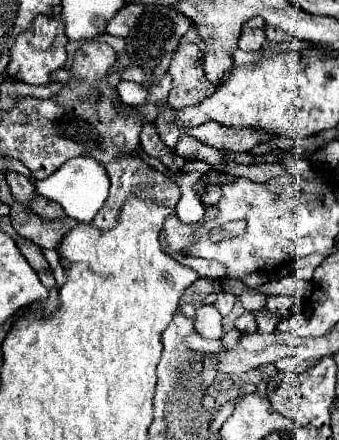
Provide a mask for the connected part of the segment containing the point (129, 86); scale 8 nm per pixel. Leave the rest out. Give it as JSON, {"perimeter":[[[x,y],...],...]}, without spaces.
{"perimeter":[[[120,81],[118,83],[118,97],[122,103],[132,107],[144,107],[148,103],[148,89],[134,81]]]}

